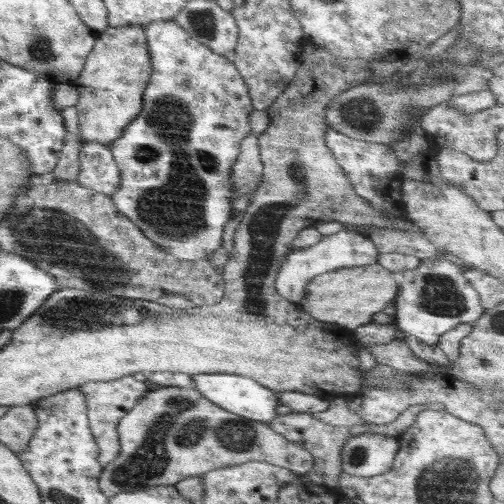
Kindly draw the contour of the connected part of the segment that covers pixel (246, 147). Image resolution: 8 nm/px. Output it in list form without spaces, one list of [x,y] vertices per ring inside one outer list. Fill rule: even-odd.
[[[251,132],[242,139],[240,154],[234,169],[237,177],[231,175],[230,179],[236,185],[235,194],[237,196],[246,194],[248,190],[254,190],[254,188],[258,189],[263,177],[263,168],[257,134],[254,132]],[[235,179],[237,180],[235,181]]]

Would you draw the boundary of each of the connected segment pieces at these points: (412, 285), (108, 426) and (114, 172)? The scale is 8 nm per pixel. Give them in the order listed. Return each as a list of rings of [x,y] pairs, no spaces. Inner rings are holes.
[[[422,259],[420,266],[414,270],[405,270],[398,276],[400,290],[391,305],[395,315],[394,323],[398,331],[419,338],[424,344],[437,344],[442,334],[455,329],[458,325],[474,323],[484,314],[485,308],[481,305],[476,289],[464,277],[460,266],[447,259]]]
[[[132,375],[110,380],[109,382],[90,382],[80,388],[87,396],[87,415],[89,428],[94,436],[96,444],[100,447],[98,461],[102,466],[110,464],[120,453],[117,427],[119,422],[148,392],[145,382],[138,382]]]
[[[96,140],[84,141],[78,156],[81,166],[74,180],[83,187],[112,196],[120,185],[120,170],[116,168],[109,146]]]

